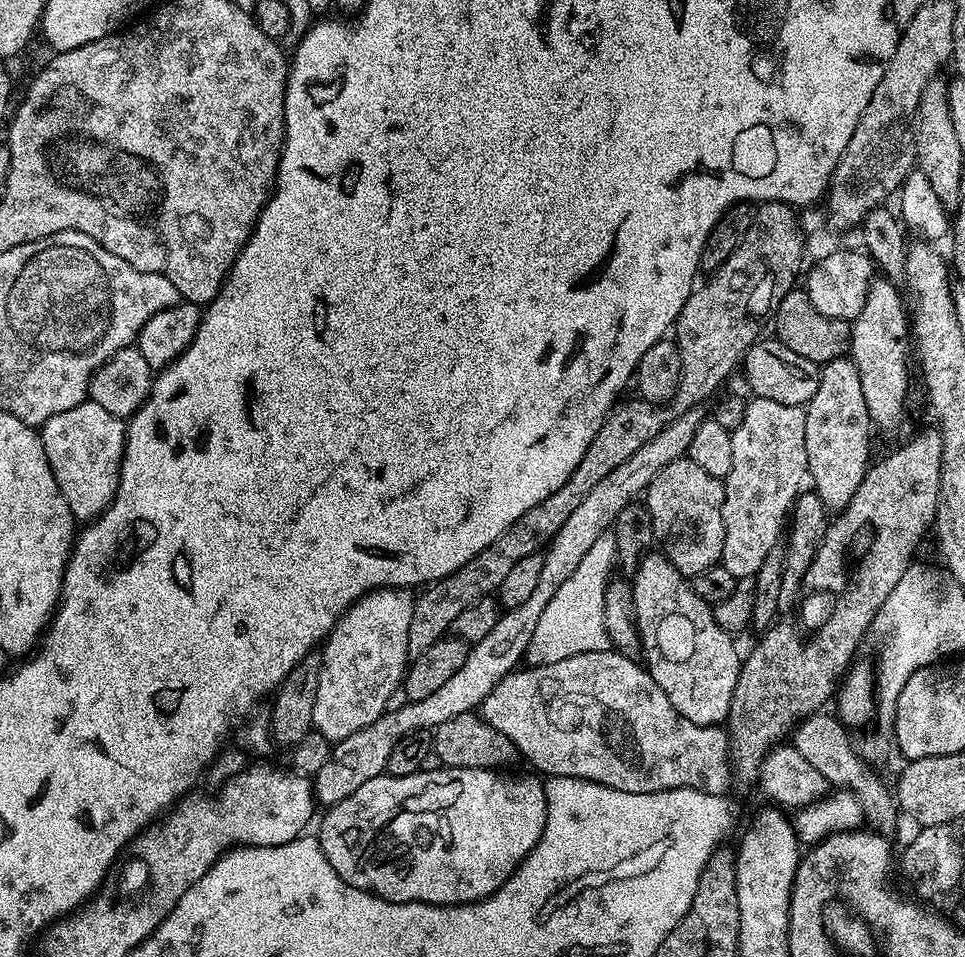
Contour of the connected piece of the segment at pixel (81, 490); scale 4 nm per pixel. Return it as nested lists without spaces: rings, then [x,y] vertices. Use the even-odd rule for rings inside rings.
[[[89,398],[70,410],[62,410],[62,414],[54,414],[39,434],[54,482],[58,482],[58,490],[66,498],[73,517],[88,522],[105,512],[120,485],[120,463],[128,440],[125,421]]]

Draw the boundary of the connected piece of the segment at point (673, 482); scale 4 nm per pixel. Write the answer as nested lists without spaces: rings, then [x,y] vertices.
[[[687,458],[670,462],[658,474],[646,489],[648,513],[652,519],[652,535],[658,541],[663,555],[686,577],[698,575],[702,570],[720,563],[722,546],[724,545],[724,519],[720,511],[724,505],[724,481],[721,477],[706,474],[702,466],[698,466]]]

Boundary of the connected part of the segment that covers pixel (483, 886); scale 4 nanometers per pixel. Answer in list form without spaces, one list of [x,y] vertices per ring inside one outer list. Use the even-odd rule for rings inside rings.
[[[435,766],[436,768],[429,767],[427,770],[421,770],[414,774],[406,774],[405,776],[389,776],[387,774],[382,776],[375,776],[370,778],[370,782],[362,782],[362,786],[358,786],[358,790],[354,790],[354,794],[350,794],[350,798],[342,798],[342,802],[331,805],[327,809],[328,812],[324,816],[324,821],[320,824],[320,832],[318,831],[318,839],[322,850],[326,854],[326,858],[330,862],[330,866],[334,866],[336,873],[342,877],[350,886],[355,888],[361,888],[367,892],[373,892],[376,896],[382,897],[384,900],[389,900],[395,904],[471,904],[477,900],[485,900],[487,896],[493,896],[504,883],[514,874],[514,870],[519,866],[526,857],[530,854],[530,850],[539,842],[544,833],[544,827],[546,826],[546,810],[548,809],[548,803],[546,802],[546,794],[544,793],[544,785],[535,775],[532,776],[503,776],[505,773],[500,770],[493,770],[490,768],[449,768],[447,766]]]

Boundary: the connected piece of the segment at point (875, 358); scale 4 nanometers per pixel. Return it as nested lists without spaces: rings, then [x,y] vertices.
[[[888,278],[873,279],[866,294],[865,305],[852,325],[850,359],[856,363],[858,378],[862,378],[862,394],[866,398],[868,413],[877,429],[894,428],[904,416],[904,399],[908,396],[908,350],[910,354],[910,318],[906,313],[905,297],[896,290]]]

